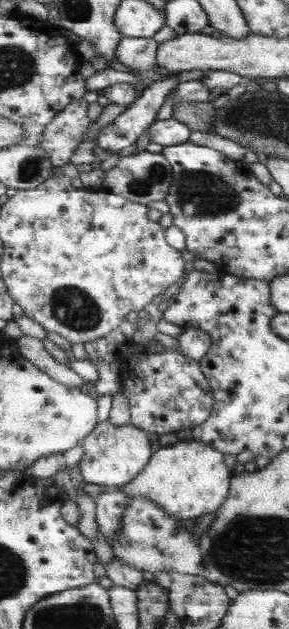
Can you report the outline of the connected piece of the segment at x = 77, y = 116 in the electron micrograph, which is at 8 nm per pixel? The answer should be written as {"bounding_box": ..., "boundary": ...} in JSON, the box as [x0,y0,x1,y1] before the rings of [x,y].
{"bounding_box":[42,100,91,167],"boundary":[[[76,100],[69,104],[48,124],[42,134],[42,145],[49,153],[55,167],[71,164],[75,150],[91,127],[88,102]]]}

